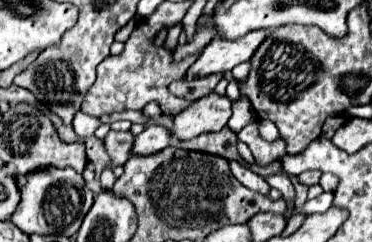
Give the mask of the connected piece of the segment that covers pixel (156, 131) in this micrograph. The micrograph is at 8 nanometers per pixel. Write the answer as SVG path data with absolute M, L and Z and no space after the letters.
M150 126L134 138L132 154L134 156L150 156L154 152L160 152L166 146L170 146L170 130L162 128L162 126Z

